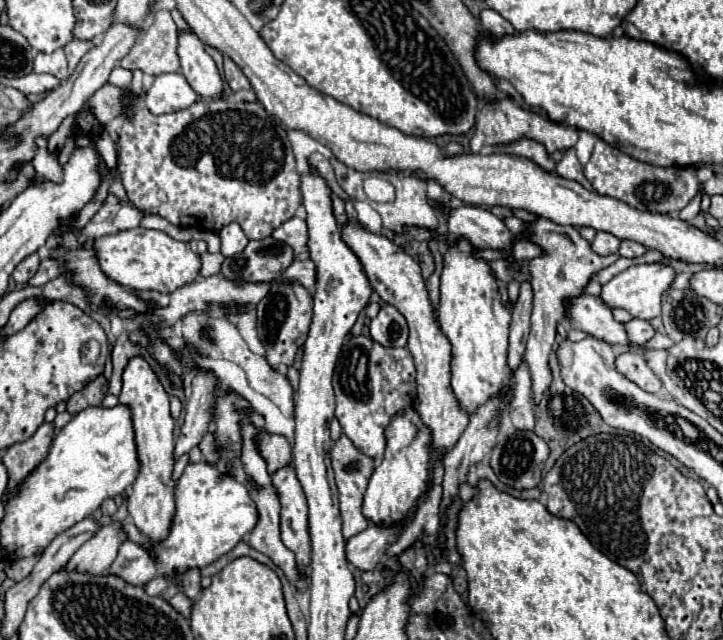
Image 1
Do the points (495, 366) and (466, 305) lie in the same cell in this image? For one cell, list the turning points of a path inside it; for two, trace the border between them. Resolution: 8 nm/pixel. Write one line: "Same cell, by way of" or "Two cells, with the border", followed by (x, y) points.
Same cell, by way of (473, 317)

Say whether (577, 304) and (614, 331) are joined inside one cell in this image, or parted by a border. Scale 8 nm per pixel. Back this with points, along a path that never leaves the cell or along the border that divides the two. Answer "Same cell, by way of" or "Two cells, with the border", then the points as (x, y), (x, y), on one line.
Same cell, by way of (601, 327)

